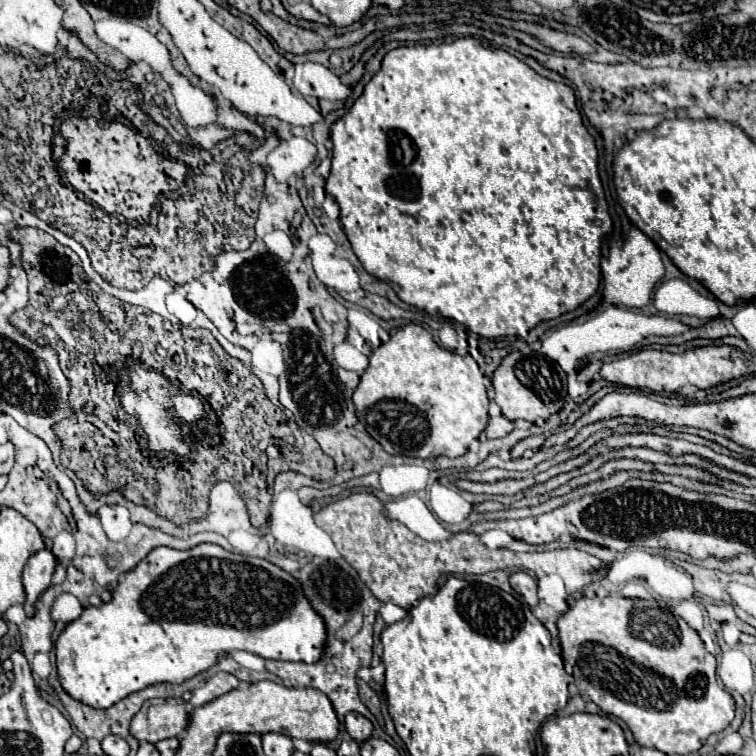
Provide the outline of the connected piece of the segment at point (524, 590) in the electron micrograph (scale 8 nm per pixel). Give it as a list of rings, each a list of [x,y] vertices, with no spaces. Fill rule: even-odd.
[[[515,571],[509,577],[509,583],[529,607],[535,607],[539,603],[539,599],[537,599],[537,581],[531,575],[527,575],[525,571]]]

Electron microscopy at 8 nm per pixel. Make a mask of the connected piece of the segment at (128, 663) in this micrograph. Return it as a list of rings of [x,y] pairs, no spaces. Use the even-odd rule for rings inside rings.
[[[199,543],[191,549],[185,551],[177,551],[177,549],[169,549],[169,547],[157,547],[153,549],[143,561],[139,561],[135,565],[135,569],[131,569],[129,573],[121,575],[121,581],[117,583],[117,587],[113,587],[111,591],[111,599],[103,601],[99,607],[85,607],[81,617],[77,617],[75,621],[71,621],[61,635],[57,637],[57,677],[61,687],[65,689],[65,693],[69,693],[73,699],[93,707],[93,709],[107,709],[111,705],[115,705],[117,701],[125,699],[127,695],[141,691],[149,685],[159,685],[159,683],[171,683],[171,685],[179,685],[185,679],[195,677],[197,673],[207,671],[209,667],[213,667],[217,663],[217,659],[221,655],[227,655],[231,651],[249,651],[249,653],[257,653],[265,659],[281,659],[281,661],[303,661],[303,663],[313,663],[321,659],[321,653],[325,649],[325,641],[327,641],[327,629],[325,629],[325,621],[323,617],[313,609],[311,601],[305,597],[303,593],[303,585],[301,581],[297,581],[291,573],[287,573],[285,569],[273,565],[267,559],[259,559],[259,557],[245,557],[239,553],[231,553],[225,551],[223,547],[215,545],[215,543]]]

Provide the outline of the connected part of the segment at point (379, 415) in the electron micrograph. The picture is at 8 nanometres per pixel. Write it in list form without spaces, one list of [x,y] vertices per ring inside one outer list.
[[[415,323],[401,327],[395,335],[391,335],[387,343],[373,349],[369,367],[361,375],[361,383],[355,389],[353,401],[359,421],[365,425],[367,433],[383,445],[387,453],[421,459],[463,455],[469,445],[479,439],[489,419],[489,397],[483,385],[483,373],[479,371],[479,365],[470,354],[459,355],[455,351],[439,347],[433,335]]]

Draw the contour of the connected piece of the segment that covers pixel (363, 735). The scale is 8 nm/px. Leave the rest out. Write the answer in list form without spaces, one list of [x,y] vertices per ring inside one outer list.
[[[347,713],[345,715],[345,729],[355,741],[365,741],[373,733],[373,725],[361,713]]]

